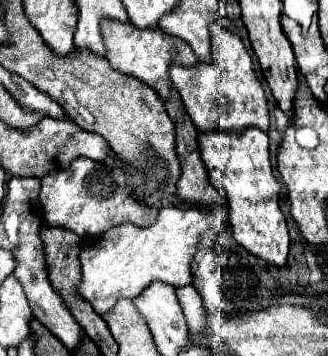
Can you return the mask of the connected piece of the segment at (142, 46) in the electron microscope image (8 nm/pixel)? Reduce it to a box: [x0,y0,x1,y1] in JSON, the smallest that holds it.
[101,19,197,99]

